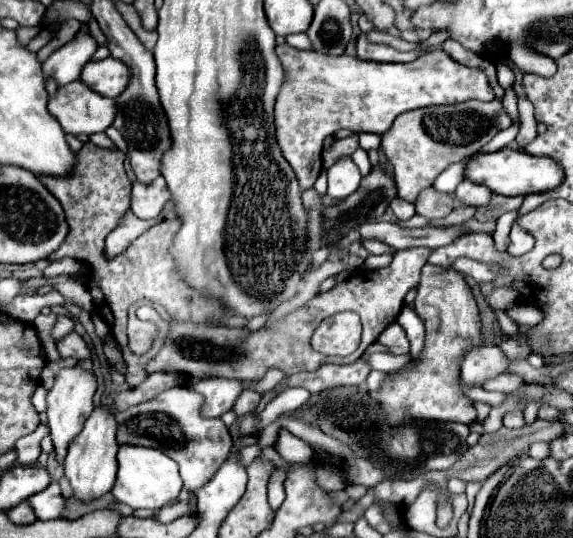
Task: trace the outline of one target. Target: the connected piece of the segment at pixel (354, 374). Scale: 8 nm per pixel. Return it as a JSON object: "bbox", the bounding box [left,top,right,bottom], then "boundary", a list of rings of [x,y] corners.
{"bbox":[287,358,371,394],"boundary":[[[363,358],[355,360],[353,364],[345,364],[345,366],[321,364],[321,368],[313,370],[313,372],[301,372],[297,376],[289,376],[287,386],[289,388],[303,386],[311,394],[321,392],[321,390],[329,390],[335,386],[361,386],[361,384],[365,384],[369,370],[371,368]]]}

